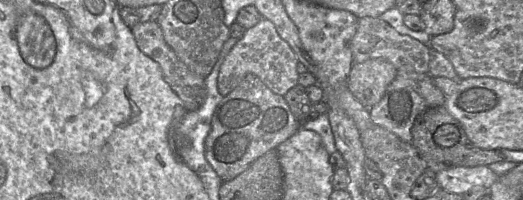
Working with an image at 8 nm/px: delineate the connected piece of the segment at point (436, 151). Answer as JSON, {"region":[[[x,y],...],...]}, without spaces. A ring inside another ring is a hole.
{"region":[[[438,106],[421,113],[412,127],[412,144],[427,168],[435,173],[452,167],[489,166],[504,160],[501,150],[488,150],[476,146],[467,136],[462,124],[445,108]]]}

